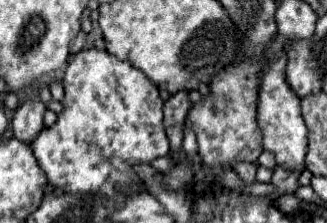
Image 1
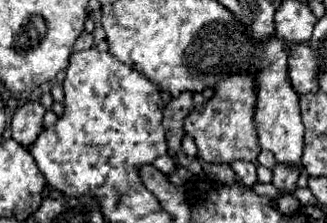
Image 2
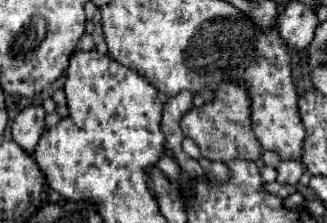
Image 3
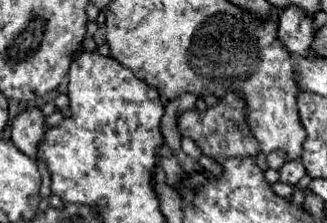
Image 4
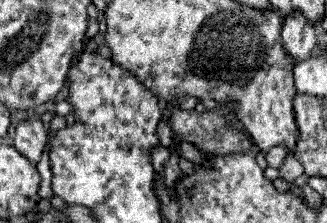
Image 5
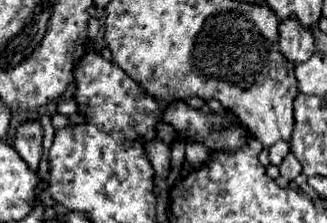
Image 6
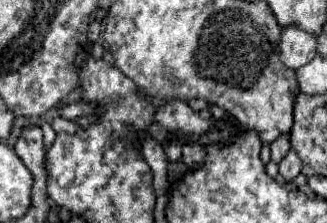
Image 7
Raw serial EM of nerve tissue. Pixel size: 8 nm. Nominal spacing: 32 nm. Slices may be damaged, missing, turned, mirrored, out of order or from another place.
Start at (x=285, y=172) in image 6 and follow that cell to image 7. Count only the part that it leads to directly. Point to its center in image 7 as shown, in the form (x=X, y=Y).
(x=291, y=166)

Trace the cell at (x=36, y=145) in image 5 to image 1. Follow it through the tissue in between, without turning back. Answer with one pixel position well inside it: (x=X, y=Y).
(x=29, y=118)

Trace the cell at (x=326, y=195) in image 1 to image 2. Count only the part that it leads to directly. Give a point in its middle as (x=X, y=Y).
(x=323, y=190)

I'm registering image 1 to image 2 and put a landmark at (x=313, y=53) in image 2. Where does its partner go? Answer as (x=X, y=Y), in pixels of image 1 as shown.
(x=314, y=53)

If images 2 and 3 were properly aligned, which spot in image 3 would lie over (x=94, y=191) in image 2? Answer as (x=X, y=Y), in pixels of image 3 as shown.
(x=95, y=191)

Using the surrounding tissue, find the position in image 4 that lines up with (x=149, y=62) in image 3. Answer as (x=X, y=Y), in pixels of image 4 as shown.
(x=151, y=62)

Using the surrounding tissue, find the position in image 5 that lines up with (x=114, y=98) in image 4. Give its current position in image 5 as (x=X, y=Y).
(x=113, y=99)

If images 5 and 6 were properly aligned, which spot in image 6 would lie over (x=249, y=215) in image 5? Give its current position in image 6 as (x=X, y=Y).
(x=250, y=216)

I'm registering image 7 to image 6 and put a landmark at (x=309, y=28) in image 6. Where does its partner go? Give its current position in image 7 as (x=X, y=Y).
(x=311, y=29)

